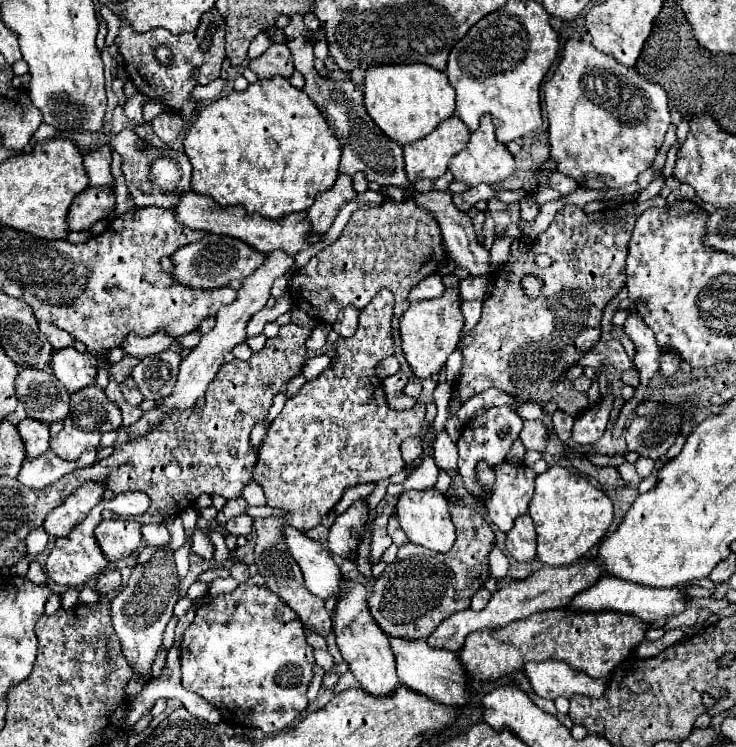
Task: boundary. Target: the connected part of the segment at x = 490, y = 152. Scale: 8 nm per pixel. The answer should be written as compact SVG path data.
M484 114L480 118L480 128L472 132L470 140L468 140L468 146L456 154L452 160L450 160L450 166L448 170L454 174L454 180L458 182L464 182L468 186L478 186L478 184L496 184L496 182L502 182L506 180L512 172L514 172L514 156L512 152L506 148L506 144L500 144L494 136L494 124L492 124L492 118L490 114Z

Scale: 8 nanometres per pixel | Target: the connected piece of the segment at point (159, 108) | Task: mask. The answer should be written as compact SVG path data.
M152 100L152 102L146 102L144 106L142 106L142 110L144 110L144 120L152 120L154 116L158 116L158 114L162 114L164 112L164 104L162 102L156 102L156 100Z

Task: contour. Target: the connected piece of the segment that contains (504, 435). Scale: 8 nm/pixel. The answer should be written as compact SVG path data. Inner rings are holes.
M494 406L494 408L488 408L480 416L472 418L464 426L464 432L462 432L460 440L456 442L456 446L458 446L458 454L460 454L458 456L458 470L464 476L464 484L466 484L468 494L472 494L474 498L484 496L484 490L480 488L480 484L474 478L476 464L480 460L486 460L490 466L496 466L496 464L504 462L504 458L510 452L514 440L518 440L518 436L520 436L520 430L522 430L522 418L510 406Z

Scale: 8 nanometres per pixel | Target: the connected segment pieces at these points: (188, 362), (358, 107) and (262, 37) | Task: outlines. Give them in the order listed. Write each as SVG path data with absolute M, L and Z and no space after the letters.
M272 252L268 254L264 266L260 266L260 270L256 270L256 274L252 274L250 278L246 278L238 290L238 300L234 300L228 306L222 306L216 314L216 326L202 336L200 344L196 348L192 348L192 352L182 360L180 364L180 372L178 372L178 380L176 386L172 390L172 394L168 398L156 400L156 408L150 412L144 412L140 420L136 420L132 426L126 428L128 432L128 440L132 438L142 438L142 434L150 434L156 426L160 426L160 422L164 422L164 418L172 416L174 410L188 410L196 404L198 398L204 398L208 384L216 378L218 368L224 362L224 354L230 352L238 342L246 340L246 322L250 320L250 316L258 310L262 310L266 306L266 300L270 298L270 286L274 282L274 278L282 276L284 272L288 272L294 264L294 258L288 256L286 252Z
M302 14L292 16L292 22L284 28L284 34L288 36L288 48L292 50L294 66L296 70L304 76L304 92L310 96L310 100L318 106L318 110L326 116L326 122L340 142L342 148L342 160L340 160L340 172L354 176L358 170L366 172L366 178L370 182L378 182L380 186L394 184L398 188L412 188L406 172L404 172L404 156L402 156L402 146L392 142L390 138L384 136L384 132L368 118L368 112L364 110L364 90L352 80L332 80L324 78L318 74L314 68L314 52L312 44L308 42L310 30L302 22Z
M260 32L260 34L258 34L258 36L252 40L252 44L250 44L248 58L256 58L256 56L264 54L264 48L268 48L268 46L272 46L272 40L268 38L268 34Z

